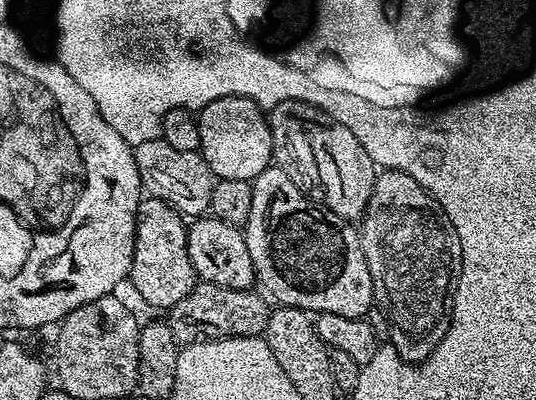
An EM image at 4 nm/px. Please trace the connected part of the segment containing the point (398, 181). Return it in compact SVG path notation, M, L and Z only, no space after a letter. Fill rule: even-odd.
M383 169L374 179L372 196L366 205L366 213L360 219L360 237L368 260L368 272L372 272L377 309L386 313L390 330L394 333L392 345L406 362L420 363L442 344L448 311L454 306L454 286L462 267L456 228L452 228L452 220L448 220L444 208L440 208L436 199L423 186L416 184L412 176L399 170Z

